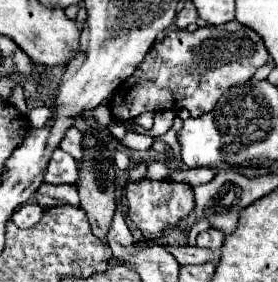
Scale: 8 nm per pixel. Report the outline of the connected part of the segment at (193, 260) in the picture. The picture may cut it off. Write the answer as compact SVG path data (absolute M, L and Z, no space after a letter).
M185 246L185 248L167 248L181 266L185 264L205 264L205 262L219 262L219 250L203 250L201 246Z

